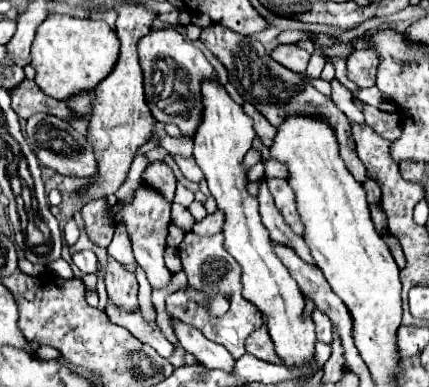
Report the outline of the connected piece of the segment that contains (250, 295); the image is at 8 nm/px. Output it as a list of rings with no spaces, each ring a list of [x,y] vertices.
[[[218,78],[202,80],[202,104],[202,122],[194,134],[194,158],[204,172],[210,194],[216,198],[218,208],[226,216],[224,246],[242,266],[244,298],[256,304],[262,316],[268,318],[268,332],[276,352],[280,352],[286,366],[302,366],[304,362],[310,362],[314,354],[314,324],[312,320],[302,320],[304,296],[288,268],[274,256],[270,234],[258,214],[258,200],[246,192],[246,168],[242,166],[242,158],[256,136],[252,128],[254,122],[244,108],[232,100]]]

